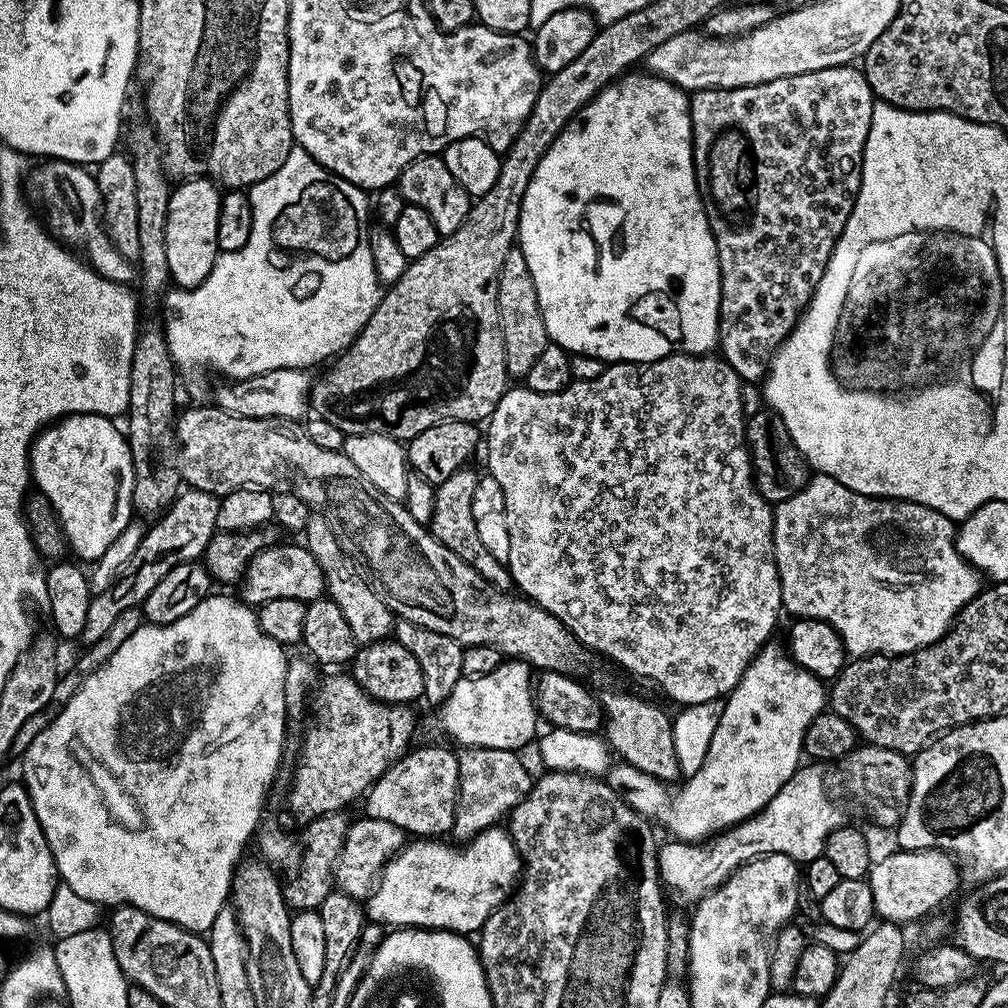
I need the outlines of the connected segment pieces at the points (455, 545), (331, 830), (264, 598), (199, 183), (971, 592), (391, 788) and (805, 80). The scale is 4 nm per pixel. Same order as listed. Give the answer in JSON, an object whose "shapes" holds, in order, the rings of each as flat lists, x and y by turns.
{"shapes":[[[472,466,459,468,450,478,446,478,444,484,436,488,436,509,432,515,430,531,436,537,439,544,444,544,451,552,458,554,475,572,495,588,508,590,513,587,512,576,508,572,507,564,498,562,490,550,478,538,478,526,474,514,474,490,478,490,480,476,472,469]],[[347,811,327,812,321,816,313,816,304,828,304,849,300,852,300,861,292,872,292,877,283,881,284,900,293,913,315,912,322,902,334,891,334,873,336,863,342,854,342,846,346,842,346,834,350,823]],[[276,542,264,548,248,564,247,570,239,581,239,588,239,599,249,606,274,602,278,598,294,598,295,600,311,602,321,599,326,592,322,566,318,566,318,562,314,562,307,547,300,542,297,544]],[[207,178,185,180,172,190,166,218,166,262,170,262,171,283,177,288,196,288,210,274,218,255,218,210,222,192]],[[813,475,808,485,798,494,794,494,789,500,779,501,772,513,772,541,774,542,774,558,778,566,778,578,780,579,780,602,785,613,789,617,803,618,805,620,821,620,829,624,844,642,844,651,849,657,862,656,903,656,905,652,913,652,919,648,929,648,934,642,938,642,960,612,982,590,981,573,977,572,968,561,958,554,956,549,957,525,950,518,946,518,940,512,927,508,921,504,911,504,908,500,885,500,879,496,867,496,858,494,842,482,838,482,829,476]],[[413,747,411,750,404,753,403,757,396,761,391,768,388,768,377,778,376,783,368,789,366,799,363,801,364,816,370,818,378,818,382,822,394,822,394,826,404,829,405,833,411,834,416,838,440,838,445,834,451,833,452,823,456,817,456,801,460,799,460,771,458,770,458,755,455,751,451,752,448,748,419,748]],[[839,64,826,70,814,70,806,74,794,74,786,78,774,78,774,82,762,82,741,88,707,88,691,93,692,110,692,161,696,167,696,184,708,209,708,225,716,239,716,249,720,259,720,339,719,355,727,362,741,381,763,381,772,356,780,349,784,339,792,332,792,327,805,311,812,291,818,286,828,265,836,239,842,234,852,213,856,196,860,192,860,166,864,162,864,147,870,134,870,118,874,97,859,67]]]}

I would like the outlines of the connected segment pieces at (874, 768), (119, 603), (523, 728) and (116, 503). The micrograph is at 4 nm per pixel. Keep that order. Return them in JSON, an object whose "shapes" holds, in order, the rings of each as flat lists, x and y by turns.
{"shapes":[[[861,743,844,759,839,761,838,768,844,775,844,788,868,811,868,816,880,828,895,829,900,823,912,785,912,766,909,757,903,752,886,750,882,746]],[[194,487,181,491,176,499,167,505,166,511,159,517,161,520,153,528,149,527,145,531,138,548,123,568,116,584,105,593,93,595,89,602,86,624,78,637,79,643,87,646,98,642,98,638,102,638,102,634,106,634,106,630,110,630,110,625,118,619,118,614,122,614,122,610,140,608,147,595,154,590,158,582,162,581,162,578,165,578,166,574,176,566,199,561,210,538,218,531,216,523,219,505,220,497,213,496,211,492,203,492]],[[519,658,505,659,490,674,481,676,464,676,450,690,450,694,439,705,440,728,452,740,457,740,457,745,465,748,493,748,494,750,510,750,516,752,528,743,535,741,538,736,538,713,534,699,534,672,525,661]],[[66,416,43,429,32,441,30,449,30,480,54,506,56,517,64,528,69,549,84,560,98,561,114,538,134,520,132,491,134,490,134,466,132,452,128,449,125,433,115,428,106,416]]]}

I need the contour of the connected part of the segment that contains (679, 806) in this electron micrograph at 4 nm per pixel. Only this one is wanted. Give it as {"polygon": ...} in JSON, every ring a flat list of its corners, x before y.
{"polygon":[[776,643,765,644,756,653,736,689,728,693,720,710,714,738,710,738,706,758,700,761,700,769,687,777,673,796,668,789,671,787,665,781,642,774,642,770,634,766,616,762,609,767,606,783,612,787,614,794,618,794,618,798,625,800,635,812,641,813,645,821,652,823,653,820,661,824,669,832,669,837,685,842,704,842,735,824,741,824,743,820,749,820,755,812,764,809,766,802,770,802,770,798,774,798,774,794,778,794,778,790,782,790,796,769,801,767,804,735,810,722,814,722,814,718,825,711,826,688,817,676,792,659,783,643]]}

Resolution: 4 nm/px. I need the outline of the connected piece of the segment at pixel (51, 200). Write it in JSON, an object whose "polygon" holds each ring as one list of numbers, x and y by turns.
{"polygon":[[45,159,41,168,33,167,30,172,35,203,44,207,43,219,47,231,61,244,82,254,83,259,102,278,115,284,131,285,137,279,138,268,114,246,104,225,102,197,96,185,95,175,87,167,71,164,65,160]]}

